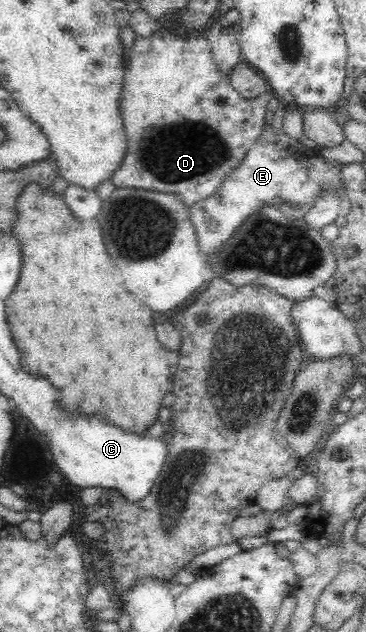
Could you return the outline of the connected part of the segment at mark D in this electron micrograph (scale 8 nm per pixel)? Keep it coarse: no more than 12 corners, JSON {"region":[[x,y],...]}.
{"region":[[170,20],[124,53],[116,187],[217,193],[274,95]]}

